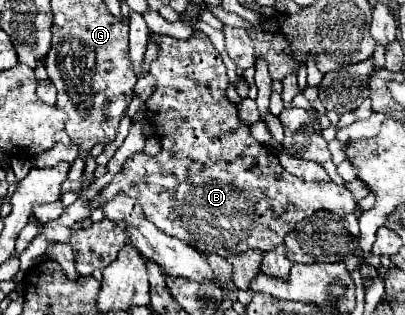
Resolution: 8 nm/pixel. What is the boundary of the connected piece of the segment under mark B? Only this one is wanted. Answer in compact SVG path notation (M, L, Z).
M193 31L193 35L185 41L177 41L167 35L153 35L155 45L159 45L157 59L151 61L149 73L155 77L157 85L153 95L147 99L147 117L155 127L155 133L161 141L161 153L155 157L147 155L133 155L123 165L121 173L117 173L97 199L93 199L87 207L87 203L81 203L79 199L69 205L59 219L49 221L43 231L29 243L27 251L19 257L21 271L29 269L29 263L35 257L45 255L45 249L53 243L69 243L69 233L73 229L81 227L83 219L89 219L91 211L101 207L101 201L109 201L109 197L123 191L125 195L139 201L139 205L145 211L145 217L153 221L163 233L173 235L203 253L217 253L221 257L229 257L229 253L243 253L245 249L273 249L275 245L283 243L285 233L295 227L305 217L311 217L315 211L325 209L337 215L353 213L355 199L353 195L343 187L335 185L333 181L301 181L299 177L287 173L279 159L269 153L269 149L255 141L249 133L249 127L241 123L237 117L237 107L227 99L225 89L229 87L229 77L225 63L219 55L219 51L213 47L209 37L201 31Z

